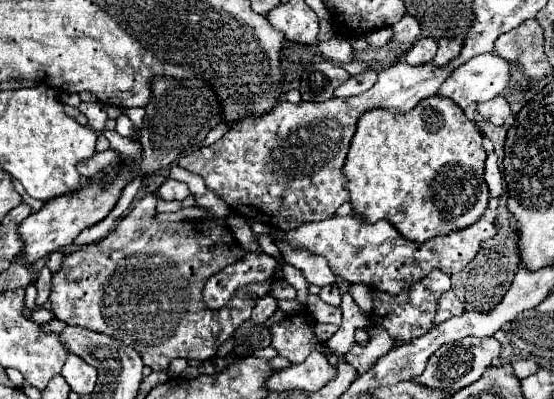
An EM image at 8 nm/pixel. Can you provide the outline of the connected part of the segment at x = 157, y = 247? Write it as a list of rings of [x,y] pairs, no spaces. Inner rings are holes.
[[[149,193],[131,209],[129,215],[125,215],[117,223],[119,227],[113,233],[109,233],[105,239],[93,245],[85,245],[67,255],[61,269],[53,273],[49,301],[59,321],[111,335],[123,341],[125,345],[135,347],[141,353],[143,363],[149,365],[153,371],[167,371],[169,363],[177,357],[185,359],[213,357],[217,347],[225,343],[243,321],[249,319],[251,309],[255,305],[253,297],[267,295],[271,281],[239,289],[235,297],[221,309],[215,311],[207,309],[201,301],[203,285],[213,273],[241,259],[245,253],[243,247],[225,225],[219,225],[213,219],[201,219],[195,223],[191,221],[161,223],[155,217],[157,217],[157,195]]]

